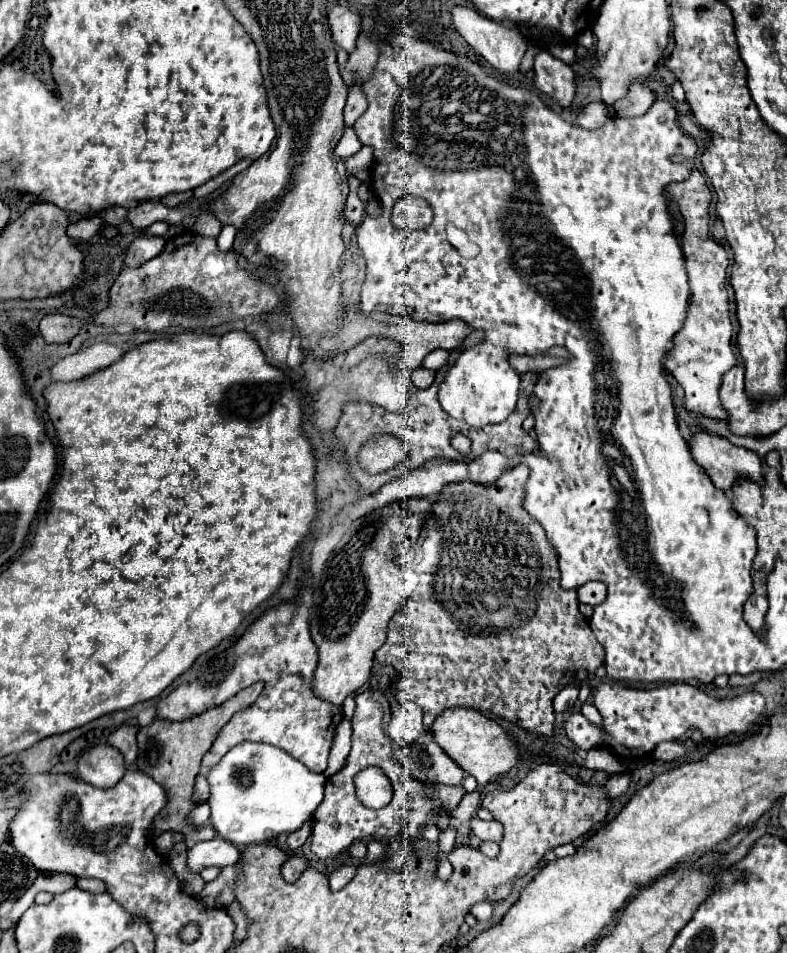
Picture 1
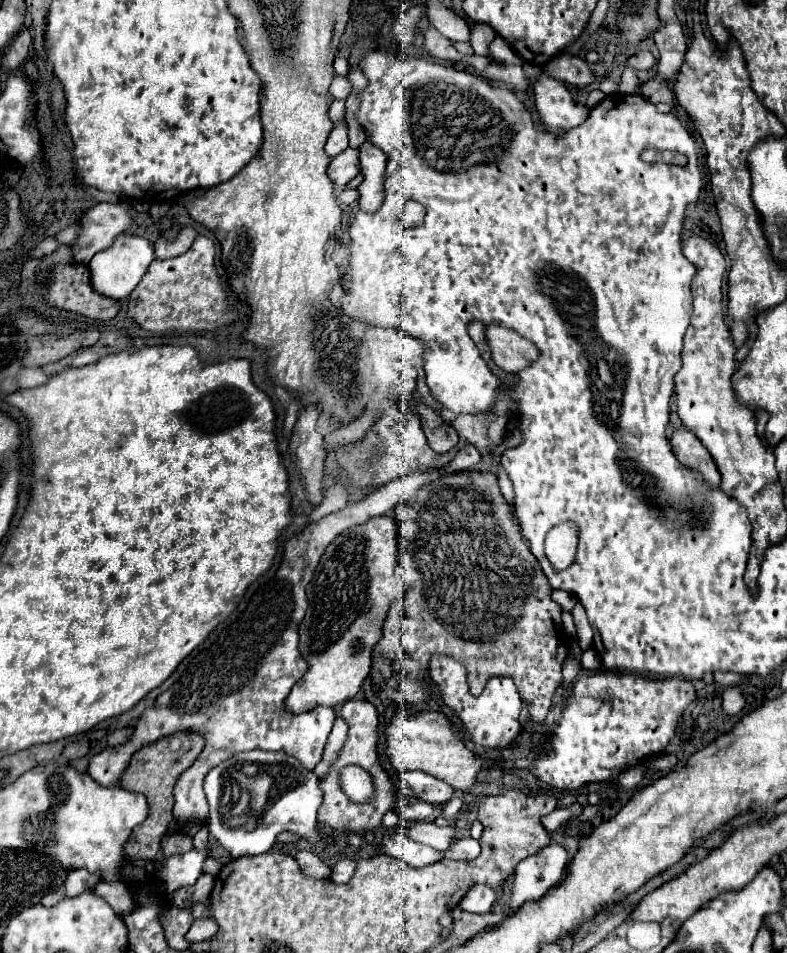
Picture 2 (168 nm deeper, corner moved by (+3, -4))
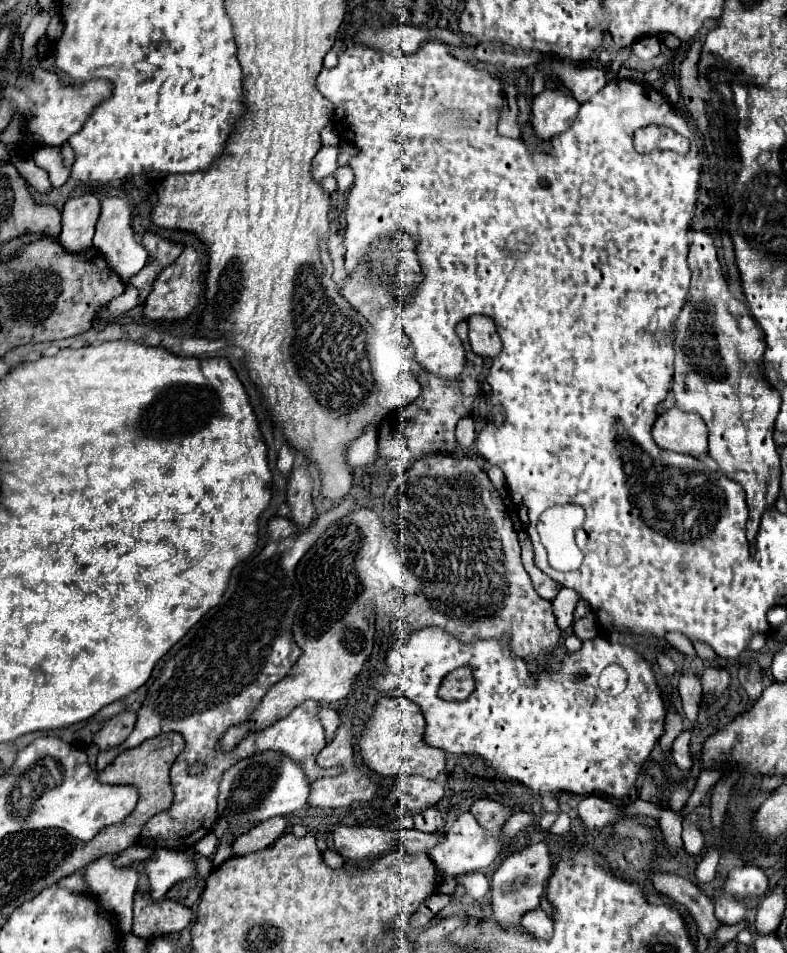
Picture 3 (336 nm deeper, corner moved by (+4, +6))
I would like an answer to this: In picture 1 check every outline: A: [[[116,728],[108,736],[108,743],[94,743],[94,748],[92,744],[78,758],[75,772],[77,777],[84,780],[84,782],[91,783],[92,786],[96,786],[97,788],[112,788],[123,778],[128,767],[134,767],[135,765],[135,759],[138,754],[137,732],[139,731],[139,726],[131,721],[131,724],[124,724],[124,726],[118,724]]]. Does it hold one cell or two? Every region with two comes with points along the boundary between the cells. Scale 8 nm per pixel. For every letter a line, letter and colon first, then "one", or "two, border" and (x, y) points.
A: two, border (106, 743), (113, 745), (120, 752), (128, 766)

